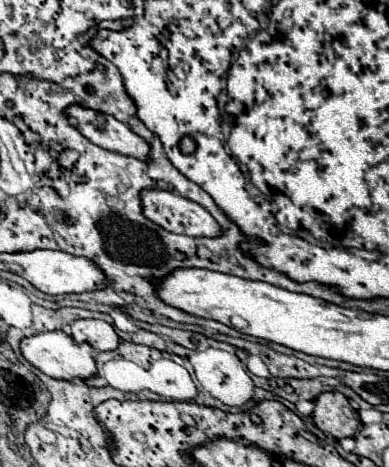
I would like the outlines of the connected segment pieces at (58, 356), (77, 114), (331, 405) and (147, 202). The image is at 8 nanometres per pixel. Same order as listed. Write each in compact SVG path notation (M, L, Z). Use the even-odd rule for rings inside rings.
M50 331L50 333L40 333L34 337L26 337L20 343L20 351L24 359L40 369L44 375L58 379L58 381L74 381L74 379L92 379L98 375L96 361L92 357L92 345L90 343L76 343L72 335L64 331Z
M68 105L66 115L76 119L76 129L92 143L110 151L146 159L148 143L114 117L98 113L94 109L82 109L82 105Z
M338 391L320 393L314 399L312 419L322 433L332 435L334 439L354 437L354 433L360 429L358 413L350 407L348 399Z
M142 189L140 201L144 217L166 231L206 237L214 237L220 233L218 223L204 207L174 191Z

